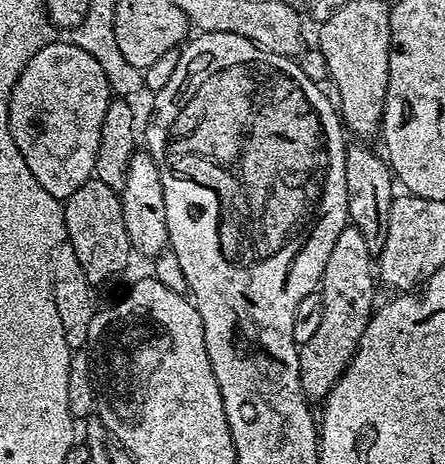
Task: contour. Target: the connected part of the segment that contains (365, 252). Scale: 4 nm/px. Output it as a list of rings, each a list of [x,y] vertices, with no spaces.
[[[347,226],[335,238],[335,247],[323,266],[319,291],[323,298],[323,318],[319,331],[299,348],[299,370],[301,385],[310,401],[321,402],[339,382],[345,367],[353,361],[363,330],[375,311],[373,304],[373,280],[375,284],[375,253],[369,249],[363,234]]]

